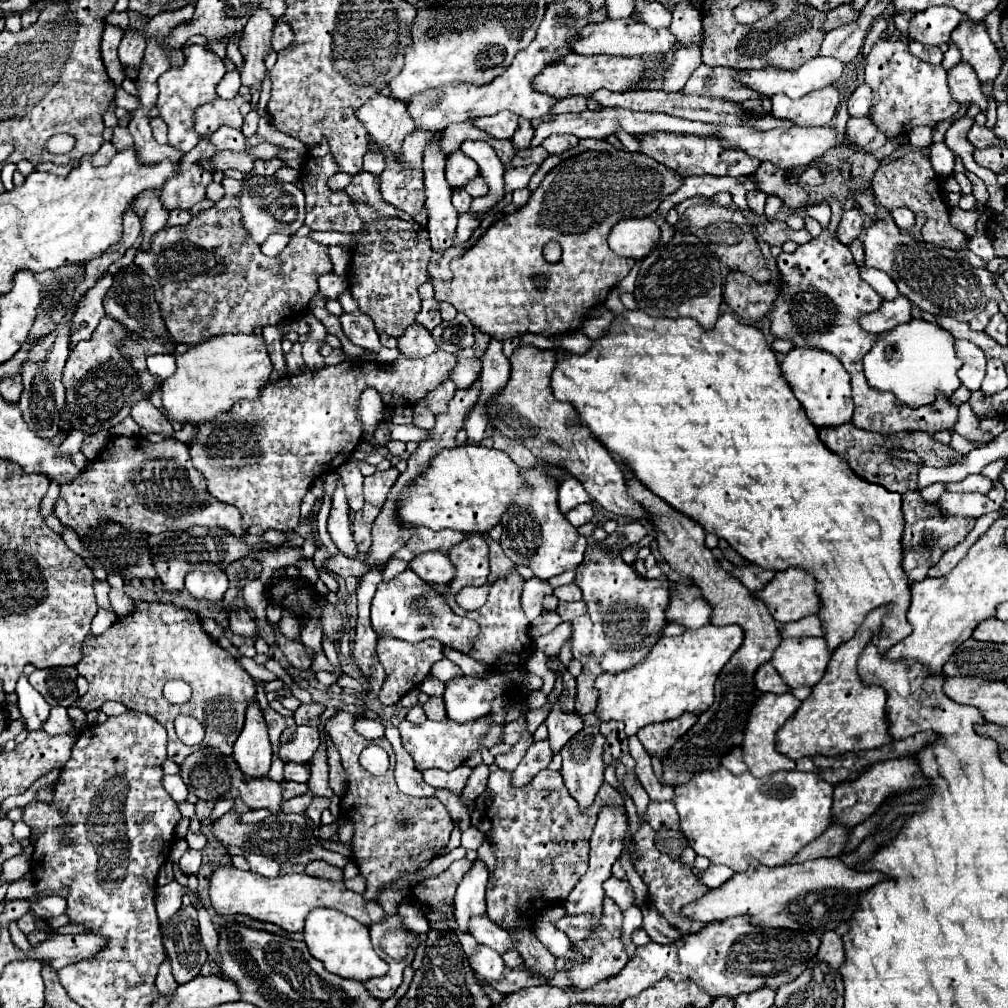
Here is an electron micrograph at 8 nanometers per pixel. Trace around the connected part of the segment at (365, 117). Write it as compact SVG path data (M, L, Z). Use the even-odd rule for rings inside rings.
M377 94L367 100L355 114L365 124L369 136L377 140L385 152L401 156L401 140L405 140L405 136L415 130L415 122L407 114L405 104Z

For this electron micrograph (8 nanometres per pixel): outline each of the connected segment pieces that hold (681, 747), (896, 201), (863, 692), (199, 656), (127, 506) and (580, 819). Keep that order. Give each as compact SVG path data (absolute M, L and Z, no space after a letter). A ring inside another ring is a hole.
M623 464L623 470L625 470L627 488L629 488L631 498L635 502L643 504L643 508L647 510L649 520L655 526L655 534L657 534L655 538L657 538L659 552L665 558L665 562L675 572L679 572L683 578L697 584L701 588L705 600L709 600L709 604L713 604L711 624L715 624L715 626L737 624L745 632L745 640L743 640L741 648L731 656L731 660L725 664L725 668L721 670L721 674L717 678L713 706L697 718L695 726L683 738L677 740L677 744L669 750L669 754L663 760L665 784L667 786L677 786L677 784L689 782L691 776L695 776L701 770L717 768L721 764L721 758L733 746L739 746L743 742L743 730L745 730L749 708L755 704L755 700L759 696L759 690L753 684L755 670L761 664L771 660L771 656L773 656L777 644L781 642L781 638L777 634L777 624L771 618L771 614L767 612L765 604L761 600L753 598L751 592L737 578L733 578L729 572L719 568L719 564L715 562L711 550L705 548L705 544L703 544L705 542L705 530L697 522L693 522L691 518L687 518L681 512L677 512L675 508L671 508L665 500L655 496L651 490L647 490L629 472L629 468L625 464Z
M909 152L903 158L883 164L881 168L877 168L873 182L871 182L873 190L875 190L875 198L877 202L885 208L885 210L895 210L895 208L909 208L913 214L927 214L927 224L923 226L921 234L925 238L925 242L935 244L935 246L943 246L943 248L951 248L951 250L965 250L967 248L967 236L959 230L955 230L949 224L949 208L947 204L943 204L943 196L941 196L941 186L939 186L939 176L935 174L931 162L921 156L919 152Z
M877 608L867 614L863 624L857 628L855 636L843 642L829 660L829 668L821 682L811 688L809 698L805 698L799 710L789 718L781 730L777 730L777 752L785 754L791 760L803 756L837 756L845 752L859 752L879 748L889 744L893 738L887 732L885 722L885 700L887 694L879 686L865 686L857 676L857 658L873 634L881 628L881 618L889 614L889 608Z
M137 602L135 610L119 618L101 636L89 634L83 644L83 658L77 662L77 672L89 682L89 692L75 704L85 710L99 710L103 702L115 700L129 710L153 716L167 730L168 759L181 764L195 748L179 746L173 730L177 714L195 716L205 726L205 738L199 748L219 748L221 754L231 754L231 748L243 728L245 710L255 700L255 680L241 668L241 664L225 652L203 628L193 610L159 604ZM167 680L185 680L193 694L187 704L171 704L163 698L163 684Z
M141 436L111 438L107 442L107 446L101 450L101 454L95 460L87 462L81 476L77 476L77 480L73 480L73 484L61 486L53 514L59 518L59 522L63 526L75 530L79 538L87 536L89 530L95 530L99 524L103 524L107 520L121 524L127 530L145 532L145 534L157 534L157 532L165 532L165 530L187 530L191 526L209 526L209 528L221 526L239 538L245 534L245 528L243 528L237 508L217 502L207 492L203 474L199 470L195 470L191 464L187 444L183 444L175 438L167 438L167 440L161 440L155 444Z
M497 770L489 776L489 788L495 794L487 816L493 824L491 846L497 856L497 868L487 884L487 914L495 924L515 928L521 918L531 922L539 908L567 900L577 880L587 872L589 838L599 810L605 804L623 806L623 798L613 786L603 784L593 808L581 816L561 774L551 770L541 770L523 788L511 786L511 772Z

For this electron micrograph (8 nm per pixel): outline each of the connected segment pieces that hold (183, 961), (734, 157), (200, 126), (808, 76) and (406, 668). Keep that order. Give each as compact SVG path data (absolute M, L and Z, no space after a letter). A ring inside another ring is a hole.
M171 916L167 926L163 928L163 946L165 946L165 954L171 962L173 978L177 984L185 984L199 976L201 966L207 962L207 950L199 938L197 916Z
M657 132L657 136L635 136L639 140L639 152L651 156L659 164L665 164L679 176L713 174L713 176L749 176L757 170L759 160L745 156L739 148L725 148L717 136L673 136L671 132Z
M235 96L231 100L217 98L217 100L213 100L213 102L197 108L197 114L193 116L197 134L215 132L221 124L229 124L231 128L239 130L243 126L243 116L239 112L239 108L243 104L245 104L245 98Z
M817 56L813 60L809 60L807 64L803 64L799 70L781 70L781 68L761 68L761 70L737 70L735 80L741 82L743 86L763 94L763 96L773 96L775 92L783 92L789 98L801 98L813 90L819 90L823 86L833 84L835 80L841 78L843 72L843 64L835 58L825 58L825 56Z
M379 636L377 640L377 656L385 668L385 682L379 690L381 704L397 704L403 694L417 688L431 672L431 666L443 658L443 644L439 640L423 640L419 644L409 644L405 640L397 640L391 636Z

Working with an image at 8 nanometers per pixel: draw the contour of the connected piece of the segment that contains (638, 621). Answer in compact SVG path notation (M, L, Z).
M587 546L587 560L577 566L575 580L586 602L587 612L572 621L571 653L581 660L583 670L577 676L577 702L579 716L589 714L597 706L597 690L593 682L603 672L621 672L639 664L651 648L659 642L667 626L665 608L669 604L669 580L649 580L639 576L619 554L611 554L601 546Z

